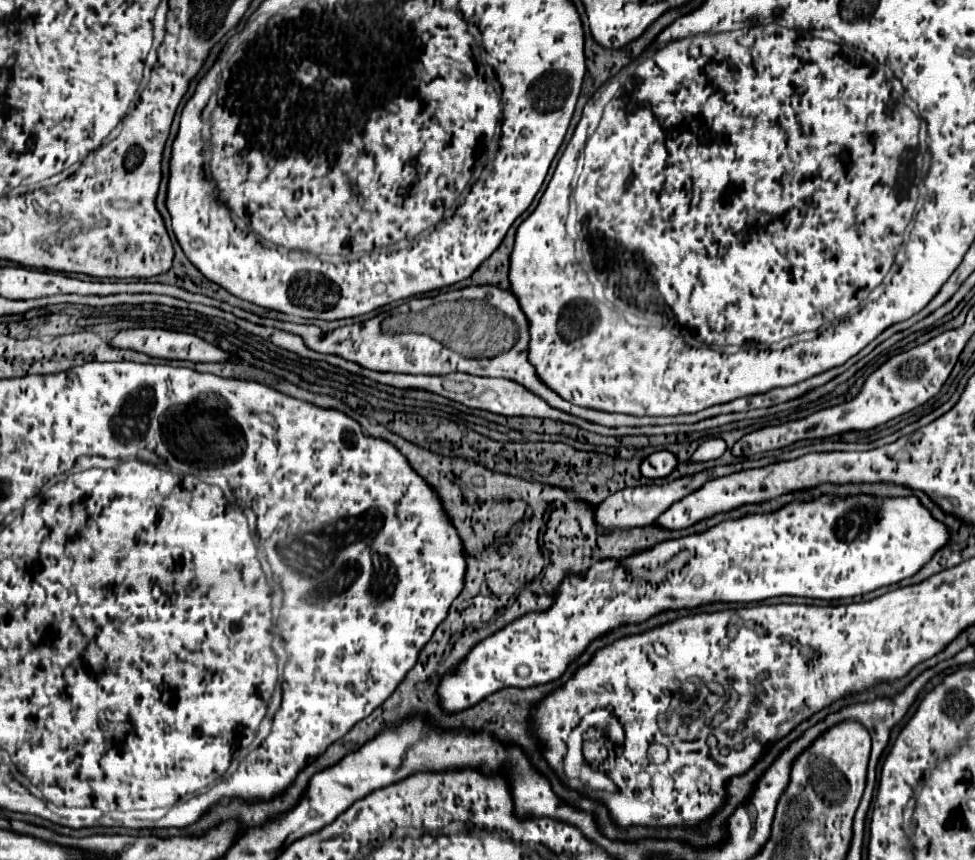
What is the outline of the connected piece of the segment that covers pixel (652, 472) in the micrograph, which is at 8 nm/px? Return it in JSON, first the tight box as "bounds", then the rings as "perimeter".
{"bounds":[642,452,678,478],"perimeter":[[[654,452],[642,462],[642,476],[646,478],[666,478],[678,466],[678,458],[672,452]]]}

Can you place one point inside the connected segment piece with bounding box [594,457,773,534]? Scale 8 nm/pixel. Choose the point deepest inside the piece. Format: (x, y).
(632, 507)

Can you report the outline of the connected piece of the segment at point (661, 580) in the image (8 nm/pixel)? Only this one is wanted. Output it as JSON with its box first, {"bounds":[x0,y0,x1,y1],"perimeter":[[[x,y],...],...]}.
{"bounds":[440,496,950,712],"perimeter":[[[822,496],[810,502],[792,502],[778,512],[750,514],[740,520],[722,522],[702,534],[656,544],[650,552],[638,552],[626,560],[596,562],[586,576],[568,576],[548,612],[526,614],[490,638],[482,640],[454,674],[440,682],[440,706],[446,712],[466,710],[488,694],[502,688],[530,688],[558,680],[566,668],[576,662],[584,650],[600,636],[630,624],[642,624],[668,610],[694,610],[716,602],[762,602],[774,596],[802,598],[852,598],[876,588],[896,584],[914,576],[938,548],[948,542],[950,534],[944,524],[936,522],[918,498],[832,498]]]}

